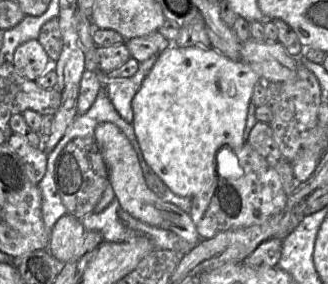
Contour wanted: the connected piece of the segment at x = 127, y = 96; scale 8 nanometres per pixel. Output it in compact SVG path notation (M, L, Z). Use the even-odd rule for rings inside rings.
M158 55L139 63L138 71L128 78L108 78L105 76L106 94L116 111L128 123L133 122L132 99L143 80L153 67Z

